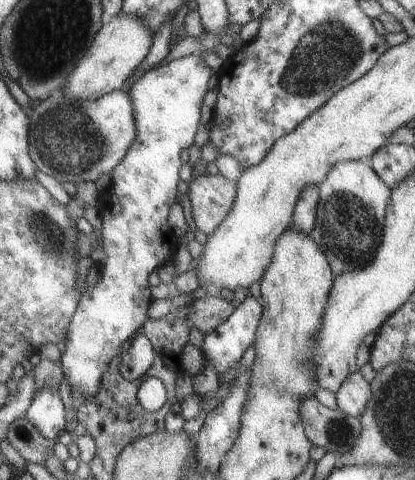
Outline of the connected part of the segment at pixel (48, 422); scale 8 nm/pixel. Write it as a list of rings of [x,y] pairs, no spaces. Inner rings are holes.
[[[58,386],[40,388],[26,416],[40,428],[46,440],[58,440],[66,430],[66,406],[58,392]]]

